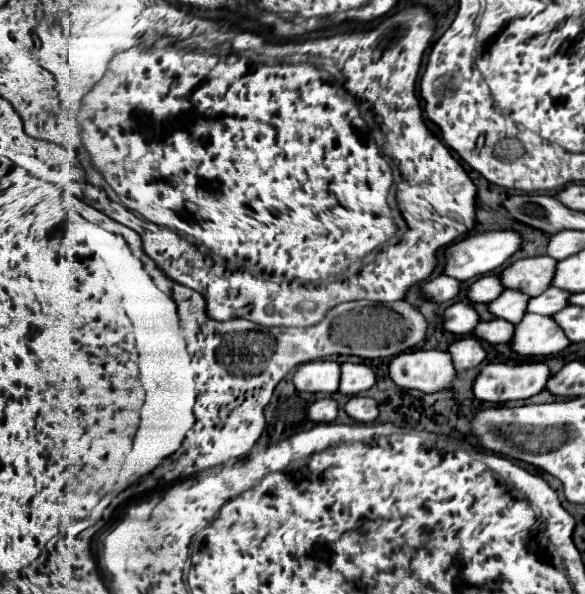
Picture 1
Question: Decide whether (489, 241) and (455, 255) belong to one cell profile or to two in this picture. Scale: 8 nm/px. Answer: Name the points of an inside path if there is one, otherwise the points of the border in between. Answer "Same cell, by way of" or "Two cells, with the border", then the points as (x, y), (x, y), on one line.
Same cell, by way of (457, 253)

